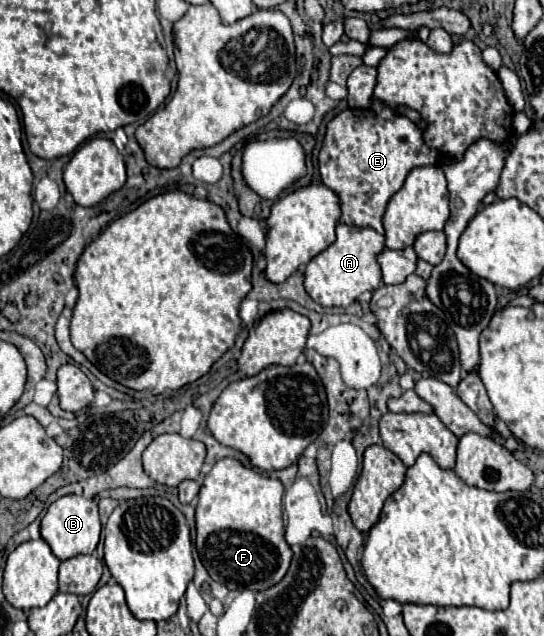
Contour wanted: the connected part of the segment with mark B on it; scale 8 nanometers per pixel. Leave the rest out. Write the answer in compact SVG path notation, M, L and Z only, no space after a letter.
M65 495L49 505L45 517L41 519L41 537L49 543L51 551L57 559L65 561L81 553L93 553L99 543L101 521L95 499L87 499L83 495Z

